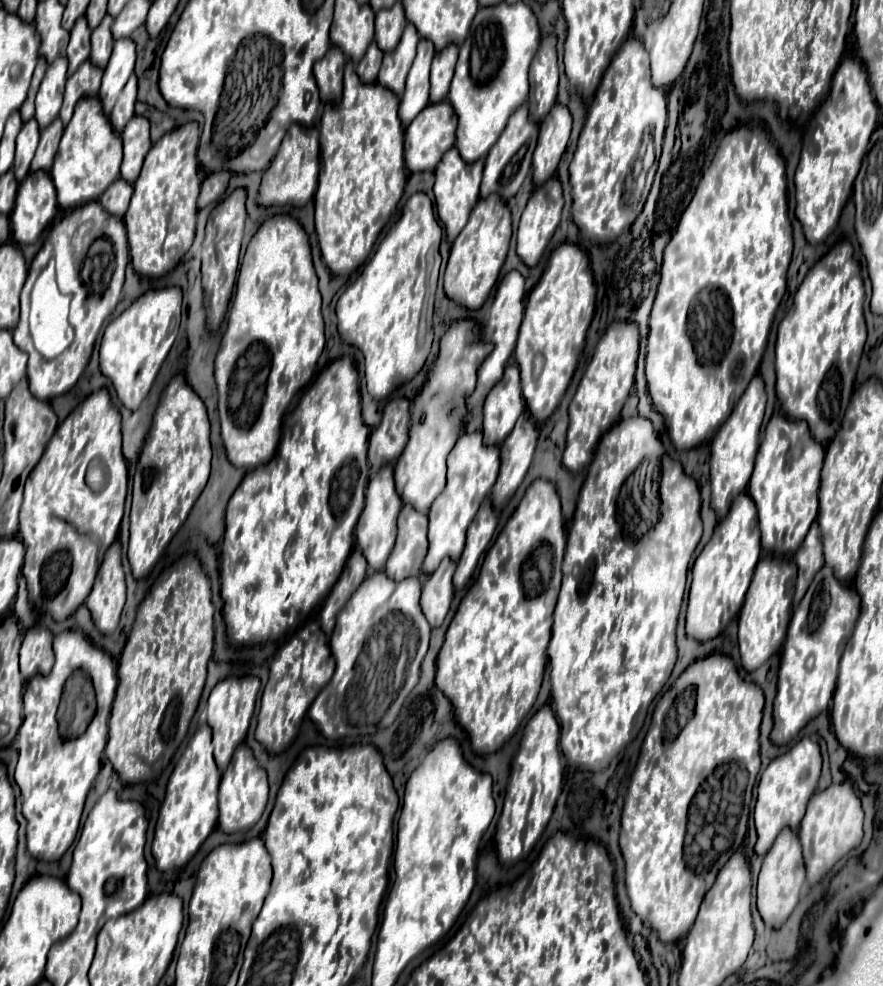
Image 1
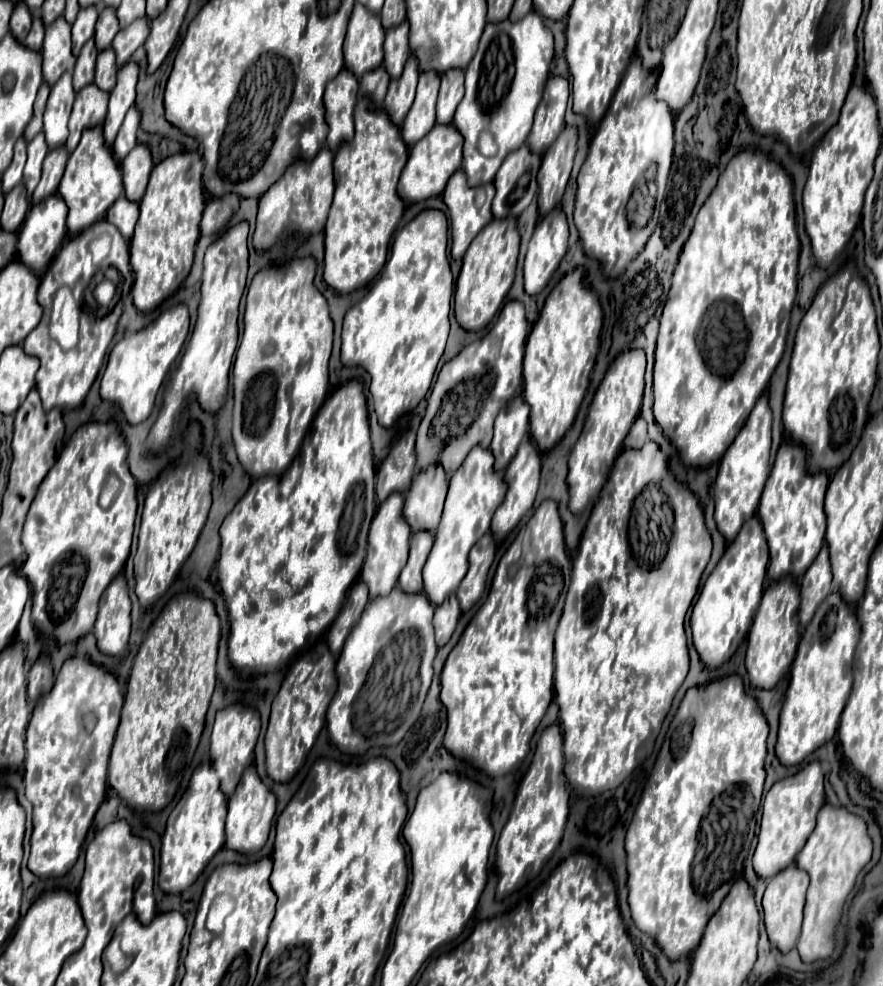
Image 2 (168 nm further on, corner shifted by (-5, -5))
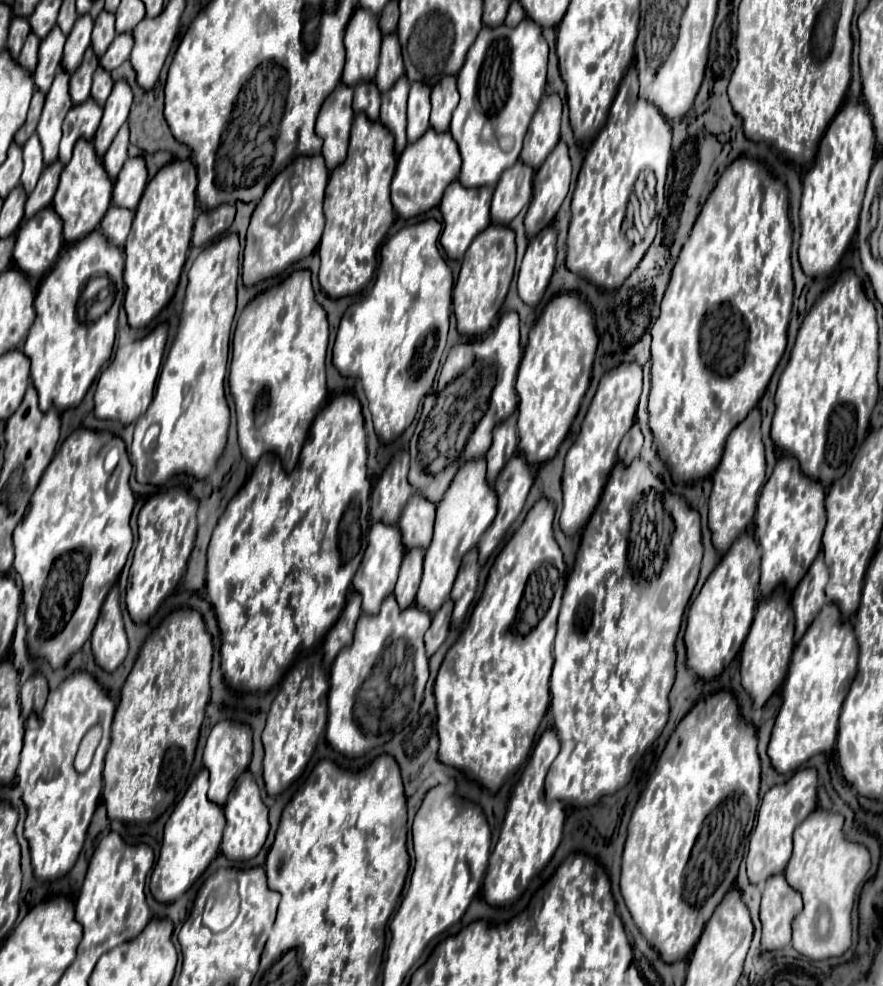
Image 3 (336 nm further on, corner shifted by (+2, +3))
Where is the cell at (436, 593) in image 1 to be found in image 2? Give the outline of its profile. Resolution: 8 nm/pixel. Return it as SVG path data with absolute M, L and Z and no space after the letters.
M451 595L449 599L445 599L445 603L435 609L433 625L435 625L437 647L443 647L451 639L451 635L453 635L453 631L457 627L459 615L461 615L461 609L459 609L459 603L457 603L455 595Z

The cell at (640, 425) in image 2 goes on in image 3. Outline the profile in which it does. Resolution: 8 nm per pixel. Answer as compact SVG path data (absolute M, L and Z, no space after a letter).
M634 423L634 425L630 427L630 431L624 435L622 443L620 443L618 457L620 457L620 461L630 463L632 459L636 459L636 457L640 455L640 449L642 449L642 433L640 433L638 423Z

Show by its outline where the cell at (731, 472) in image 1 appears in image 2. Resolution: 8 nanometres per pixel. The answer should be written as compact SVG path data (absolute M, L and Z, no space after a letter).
M763 395L755 409L751 411L747 423L739 431L737 439L731 443L729 451L725 451L725 459L719 463L719 475L715 481L715 521L719 533L731 543L737 533L741 531L743 523L757 513L759 499L765 487L765 481L771 473L769 465L769 451L771 451L771 409L767 397Z

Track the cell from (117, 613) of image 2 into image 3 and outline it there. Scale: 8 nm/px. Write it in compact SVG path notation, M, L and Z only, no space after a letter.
M114 585L104 599L100 617L92 631L92 651L96 663L106 671L114 671L124 661L128 651L118 597L118 587Z

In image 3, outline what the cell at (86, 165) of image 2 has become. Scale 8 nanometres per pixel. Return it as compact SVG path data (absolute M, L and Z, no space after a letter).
M78 139L70 163L62 169L60 183L52 201L54 211L64 221L64 239L68 243L74 243L82 239L86 233L90 233L92 229L96 229L110 203L112 203L112 179L106 175L106 169L98 159L92 141Z

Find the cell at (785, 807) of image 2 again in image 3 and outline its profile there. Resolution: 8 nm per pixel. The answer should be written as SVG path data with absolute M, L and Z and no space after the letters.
M808 767L796 771L786 783L774 785L764 793L756 817L756 827L750 837L748 859L746 859L750 883L762 885L766 877L782 873L786 869L792 855L792 831L808 817L808 813L816 809L816 787L818 787L816 769Z

